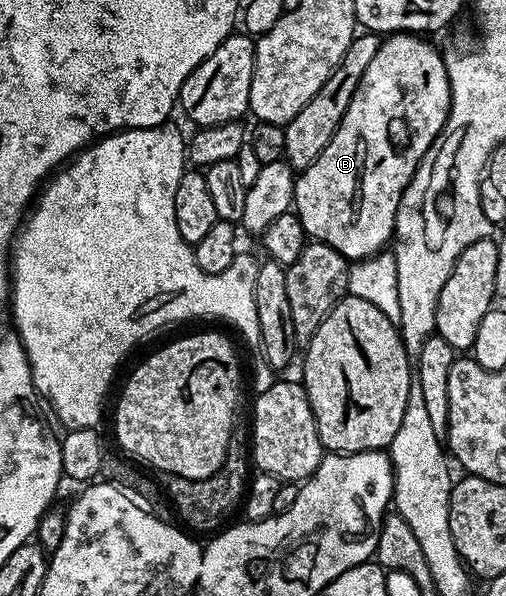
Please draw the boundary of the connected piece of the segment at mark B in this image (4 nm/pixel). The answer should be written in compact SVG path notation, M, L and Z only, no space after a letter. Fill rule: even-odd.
M396 32L388 35L380 43L377 54L373 54L373 62L369 62L369 66L365 66L365 74L361 74L361 78L357 82L357 90L349 102L349 106L341 118L341 126L333 134L329 146L325 146L325 150L321 150L317 162L313 162L308 168L302 169L295 177L293 211L299 217L301 226L307 231L307 235L312 241L333 246L333 250L341 253L348 262L358 262L367 259L369 256L375 256L392 243L395 234L395 215L399 209L403 192L409 186L415 171L418 170L420 160L429 150L431 143L441 135L447 121L447 115L451 109L451 87L449 86L449 74L447 73L447 60L427 40L430 39L419 34Z

